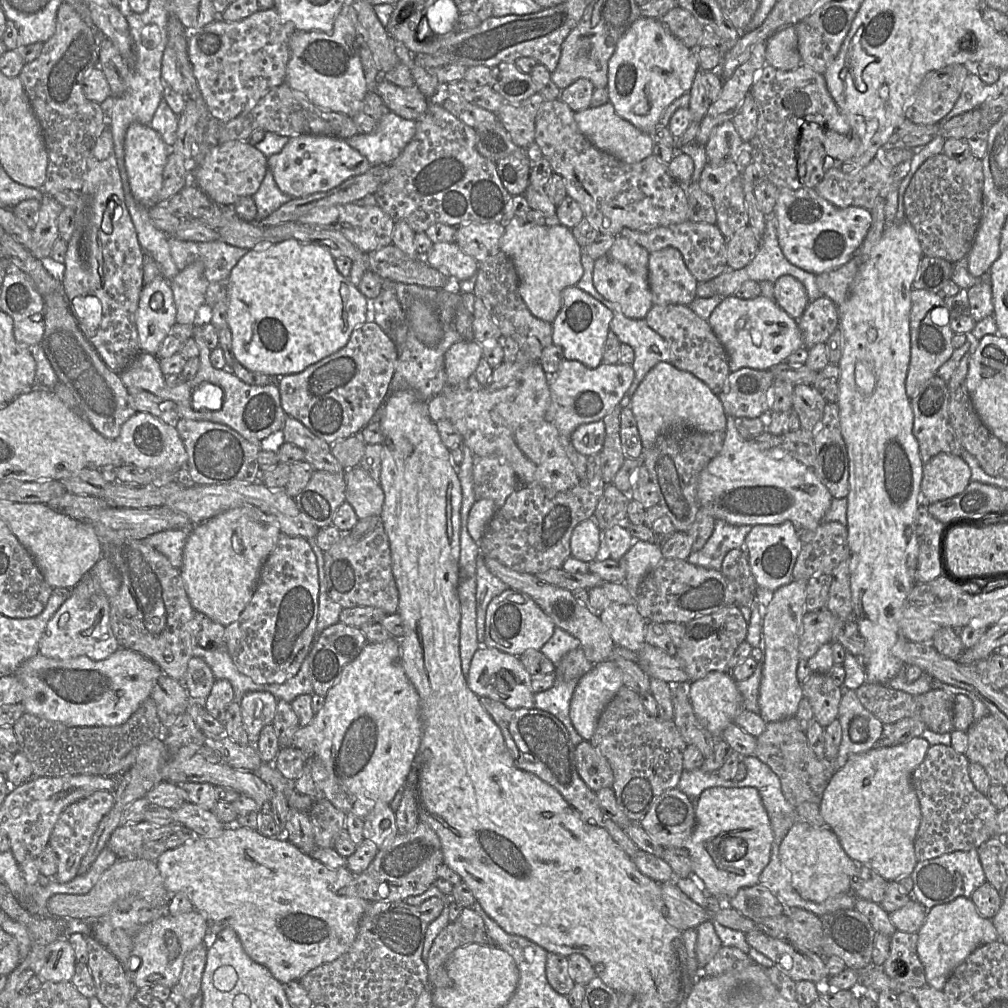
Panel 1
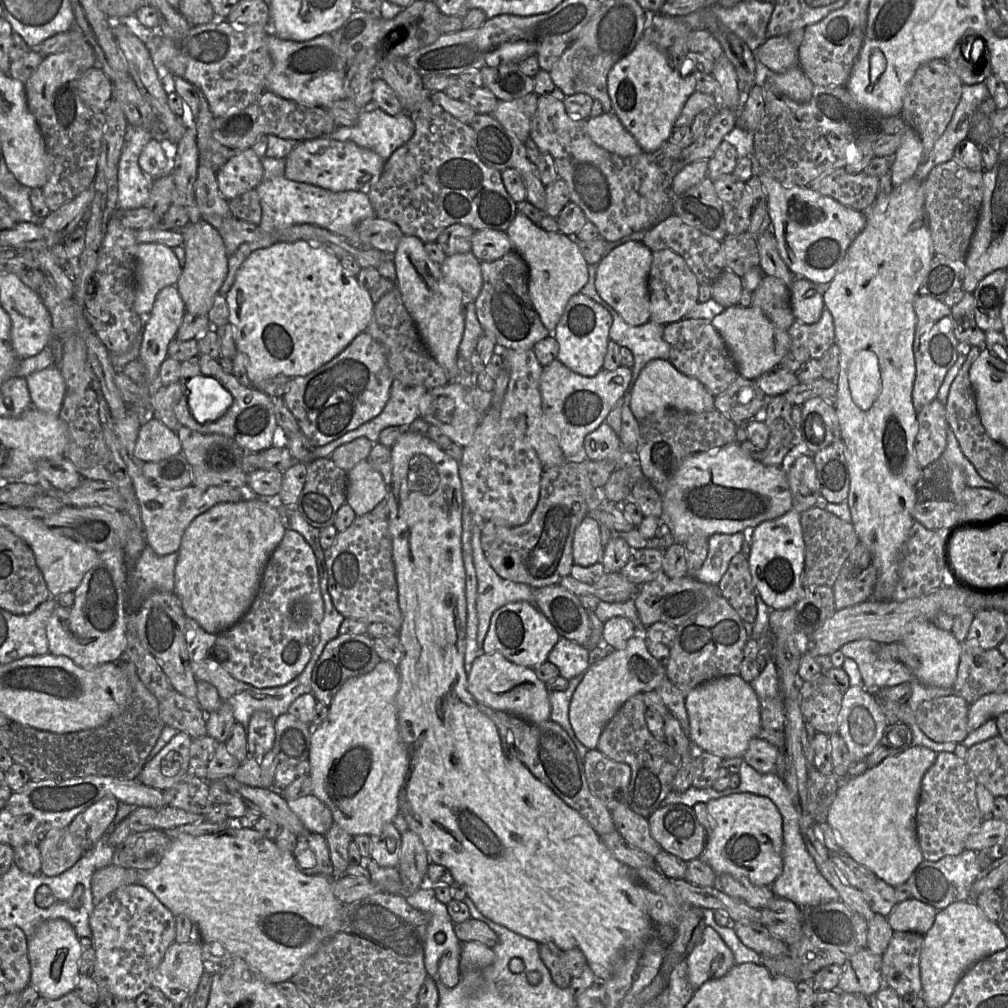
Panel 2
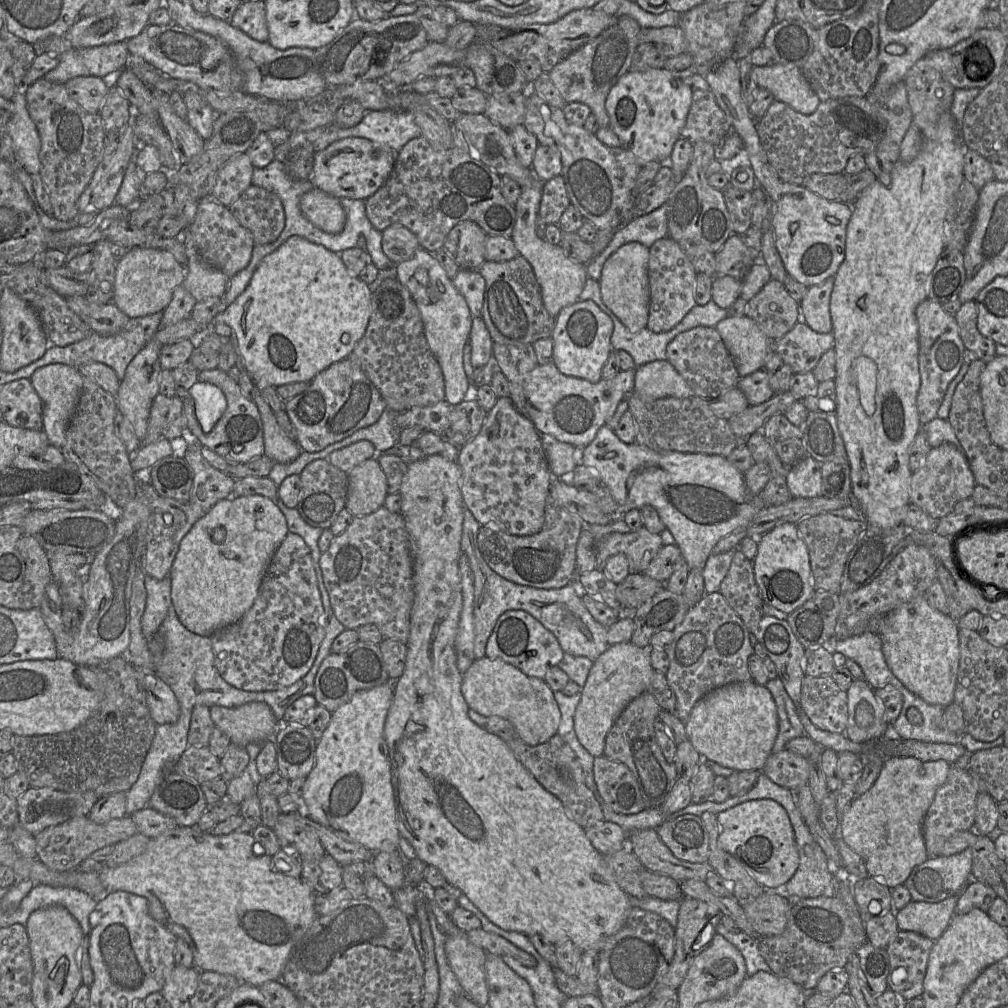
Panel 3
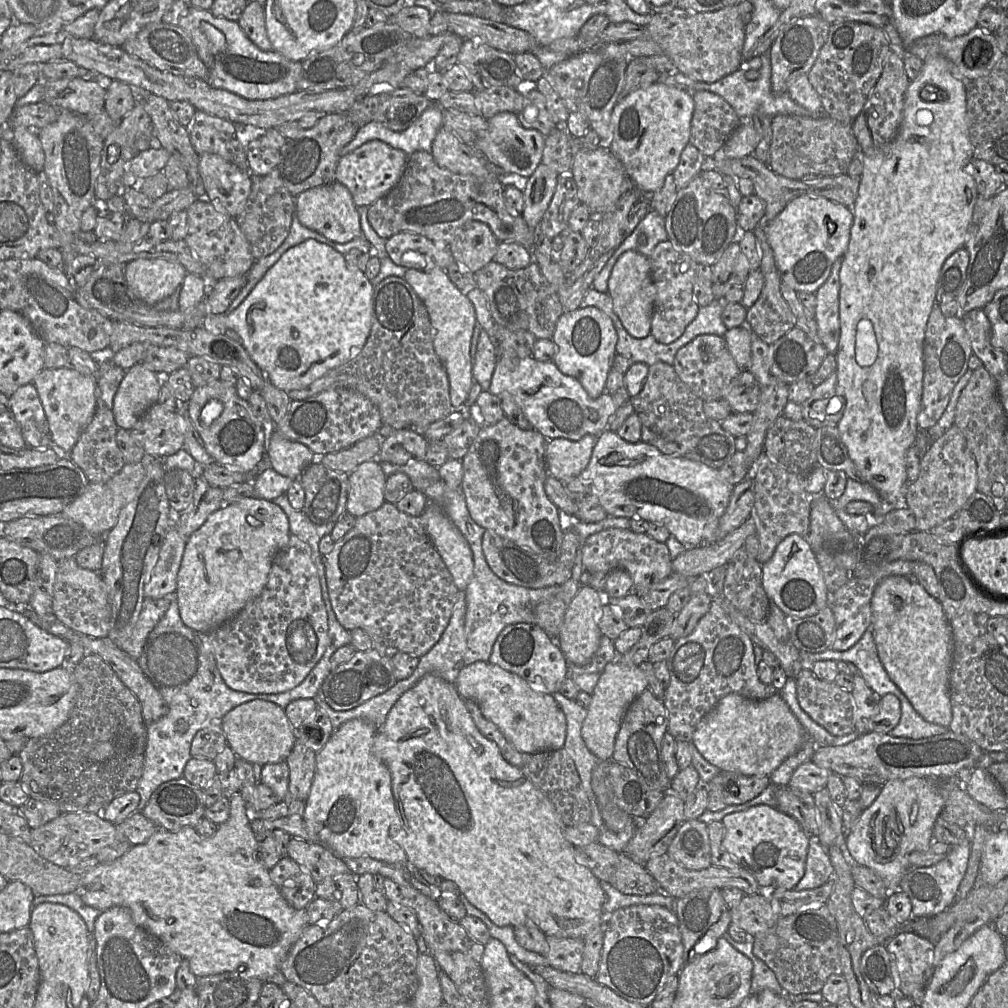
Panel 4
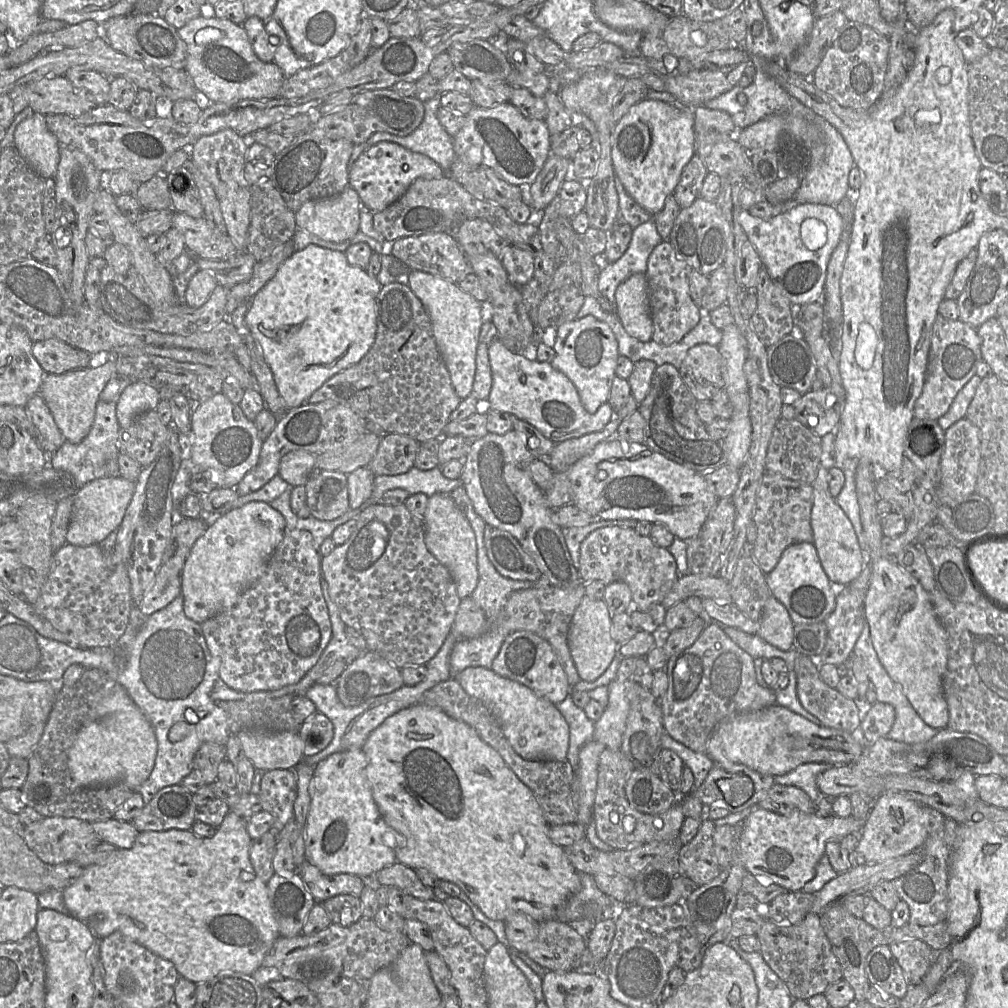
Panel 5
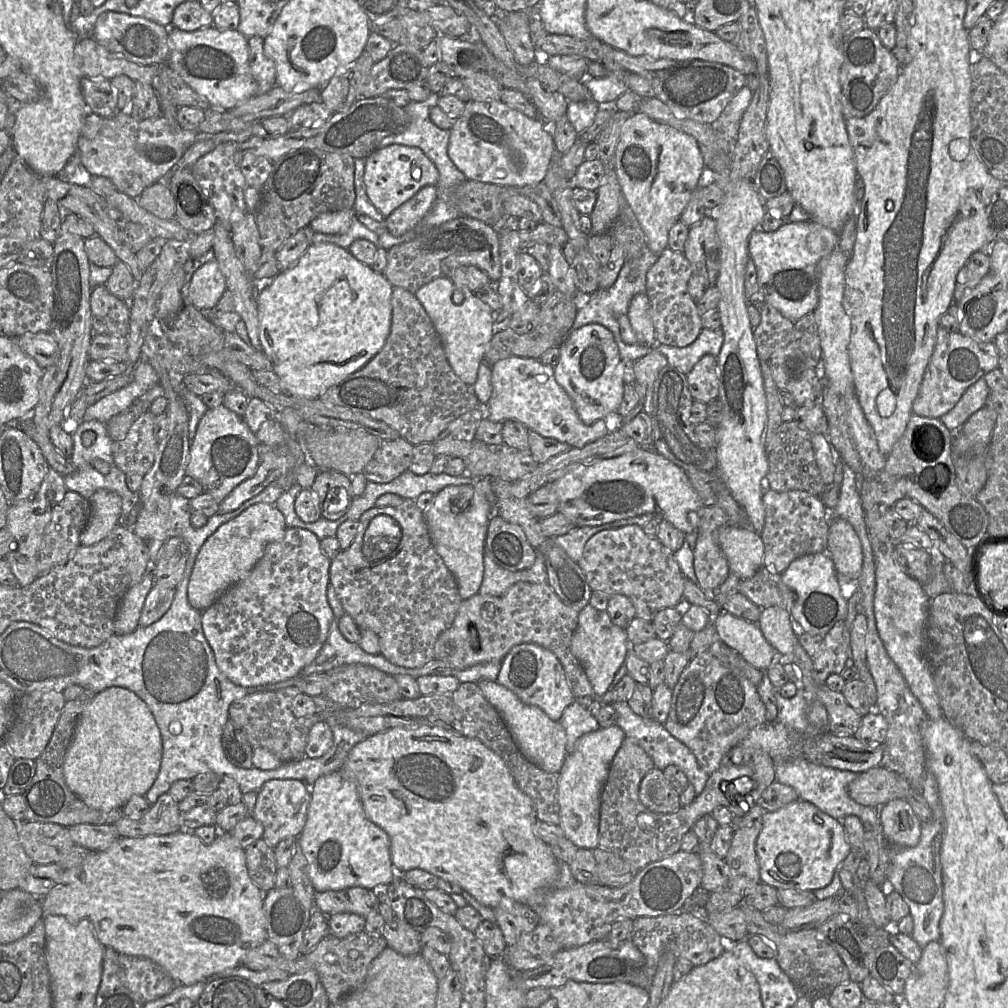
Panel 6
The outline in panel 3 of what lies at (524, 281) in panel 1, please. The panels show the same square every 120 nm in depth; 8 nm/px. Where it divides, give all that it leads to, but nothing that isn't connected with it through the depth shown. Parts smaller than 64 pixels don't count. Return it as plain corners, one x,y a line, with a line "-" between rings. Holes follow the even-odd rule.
535,177
531,187
522,187
522,194
515,206
516,223
511,239
520,255
528,260
534,270
546,310
551,316
556,317
564,307
579,301
588,274
587,265
572,260
560,245
550,244
537,236
536,220
539,216
544,183

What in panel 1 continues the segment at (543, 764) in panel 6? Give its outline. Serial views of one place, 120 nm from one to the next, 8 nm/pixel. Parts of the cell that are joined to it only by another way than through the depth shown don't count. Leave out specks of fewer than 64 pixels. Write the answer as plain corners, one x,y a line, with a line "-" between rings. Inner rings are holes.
481,646
471,661
467,679
469,688
479,697
488,697
503,703
510,709
535,708
532,676
525,669
518,656
496,648

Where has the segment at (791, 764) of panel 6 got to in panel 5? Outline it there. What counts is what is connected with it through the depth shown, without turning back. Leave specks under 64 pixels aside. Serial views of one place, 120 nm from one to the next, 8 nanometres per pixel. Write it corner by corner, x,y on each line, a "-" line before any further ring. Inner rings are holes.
824,762
804,763
786,774
774,776
774,783
801,788
816,804
819,803
821,799
828,798
819,789
817,778
825,770
832,767
831,764

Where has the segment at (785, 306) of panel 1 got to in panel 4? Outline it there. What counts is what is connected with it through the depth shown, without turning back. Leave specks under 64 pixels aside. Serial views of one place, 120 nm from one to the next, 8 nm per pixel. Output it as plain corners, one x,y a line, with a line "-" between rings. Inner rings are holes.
843,257
837,259
825,283
816,291
816,312
818,336
830,354
836,356
840,338
839,292
840,269

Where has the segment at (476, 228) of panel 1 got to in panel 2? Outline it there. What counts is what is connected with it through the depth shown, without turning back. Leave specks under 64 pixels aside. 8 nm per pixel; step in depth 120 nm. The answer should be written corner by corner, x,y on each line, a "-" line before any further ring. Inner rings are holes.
484,229
473,234
471,253
479,261
495,261
512,250
512,243
505,231

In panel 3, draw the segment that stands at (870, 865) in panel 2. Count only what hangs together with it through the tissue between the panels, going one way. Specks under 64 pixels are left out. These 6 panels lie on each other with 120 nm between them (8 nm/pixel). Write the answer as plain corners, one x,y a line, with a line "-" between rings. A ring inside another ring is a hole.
886,759
872,787
854,798
842,817
844,842
862,858
869,876
880,879
890,889
903,885
912,870
929,858
923,838
923,821
936,791
947,779
950,765
943,759

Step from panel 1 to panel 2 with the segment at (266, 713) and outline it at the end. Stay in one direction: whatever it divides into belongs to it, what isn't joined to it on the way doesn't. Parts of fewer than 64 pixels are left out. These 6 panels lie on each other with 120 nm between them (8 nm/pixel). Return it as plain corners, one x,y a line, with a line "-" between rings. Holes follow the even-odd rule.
256,711
250,718
247,729
250,756
260,760
274,747
276,720
266,711

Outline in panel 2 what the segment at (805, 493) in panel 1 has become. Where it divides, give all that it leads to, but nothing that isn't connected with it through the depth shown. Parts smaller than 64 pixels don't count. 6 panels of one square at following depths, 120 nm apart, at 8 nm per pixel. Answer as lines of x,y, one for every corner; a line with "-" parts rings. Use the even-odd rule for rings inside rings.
733,441
718,449
695,453
685,458
668,483
662,501
662,521
669,527
675,541
685,544
693,535
734,534
766,520
782,516
792,508
792,494
782,466
766,466
751,458

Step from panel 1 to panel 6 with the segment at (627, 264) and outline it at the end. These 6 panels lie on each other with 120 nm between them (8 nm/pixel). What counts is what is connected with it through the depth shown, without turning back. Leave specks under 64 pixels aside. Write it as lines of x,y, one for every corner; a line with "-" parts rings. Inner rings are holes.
647,293
635,295
629,305
627,316
639,343
655,346
657,340
655,330
649,314
650,301

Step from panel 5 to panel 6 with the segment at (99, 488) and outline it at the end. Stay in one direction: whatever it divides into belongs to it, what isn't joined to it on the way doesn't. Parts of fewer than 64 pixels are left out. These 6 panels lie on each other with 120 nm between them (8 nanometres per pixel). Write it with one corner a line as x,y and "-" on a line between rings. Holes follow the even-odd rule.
99,489
89,502
89,519
80,535
80,545
84,547
103,540
117,524
120,524
122,515
122,499
115,492

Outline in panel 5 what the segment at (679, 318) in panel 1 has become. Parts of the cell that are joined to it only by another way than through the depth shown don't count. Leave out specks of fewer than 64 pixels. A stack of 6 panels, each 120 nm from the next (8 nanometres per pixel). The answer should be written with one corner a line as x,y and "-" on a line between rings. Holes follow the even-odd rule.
703,343
690,348
679,373
698,401
711,401
724,389
722,357
718,346

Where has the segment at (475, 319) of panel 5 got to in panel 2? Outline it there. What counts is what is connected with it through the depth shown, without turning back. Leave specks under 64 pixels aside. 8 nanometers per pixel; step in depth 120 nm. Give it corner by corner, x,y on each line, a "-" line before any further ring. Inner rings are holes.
416,236
401,238
393,255
397,274
395,284
429,354
445,370
449,383
454,382
460,373
457,360
465,328
466,296
460,287
446,280
440,265
430,259
424,244

